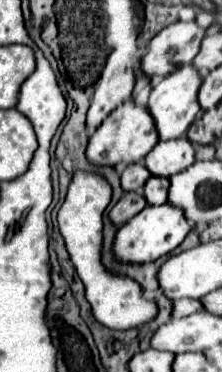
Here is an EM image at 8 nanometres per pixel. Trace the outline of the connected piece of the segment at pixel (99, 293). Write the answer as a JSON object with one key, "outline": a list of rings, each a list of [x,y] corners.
{"outline":[[[77,170],[71,178],[71,184],[69,184],[65,202],[59,208],[57,220],[59,220],[59,230],[65,238],[67,250],[71,254],[71,262],[75,264],[75,270],[85,284],[85,296],[91,304],[93,316],[107,328],[129,330],[151,322],[159,314],[159,308],[153,300],[143,298],[143,288],[139,282],[135,282],[129,276],[107,270],[101,262],[103,212],[109,206],[109,202],[111,202],[109,182],[101,174]]]}

